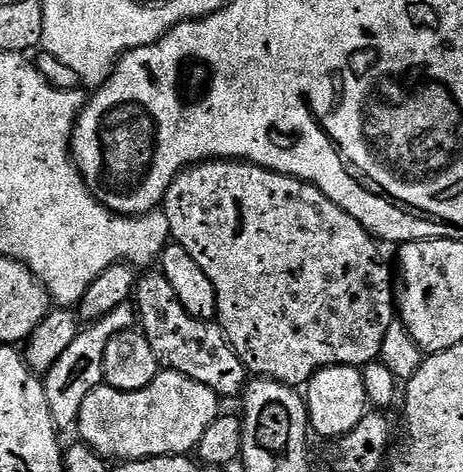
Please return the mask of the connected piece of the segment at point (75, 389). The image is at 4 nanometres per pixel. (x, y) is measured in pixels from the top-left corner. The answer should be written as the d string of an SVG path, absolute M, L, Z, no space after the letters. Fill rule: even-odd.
M128 303L121 307L113 307L109 315L101 320L88 324L65 347L65 355L57 359L55 366L45 375L43 386L45 387L45 399L49 399L49 411L53 415L53 423L56 429L66 431L74 426L81 415L83 400L99 385L104 384L103 364L105 363L105 347L109 347L109 341L122 333L132 332L137 325L137 310L134 304Z

